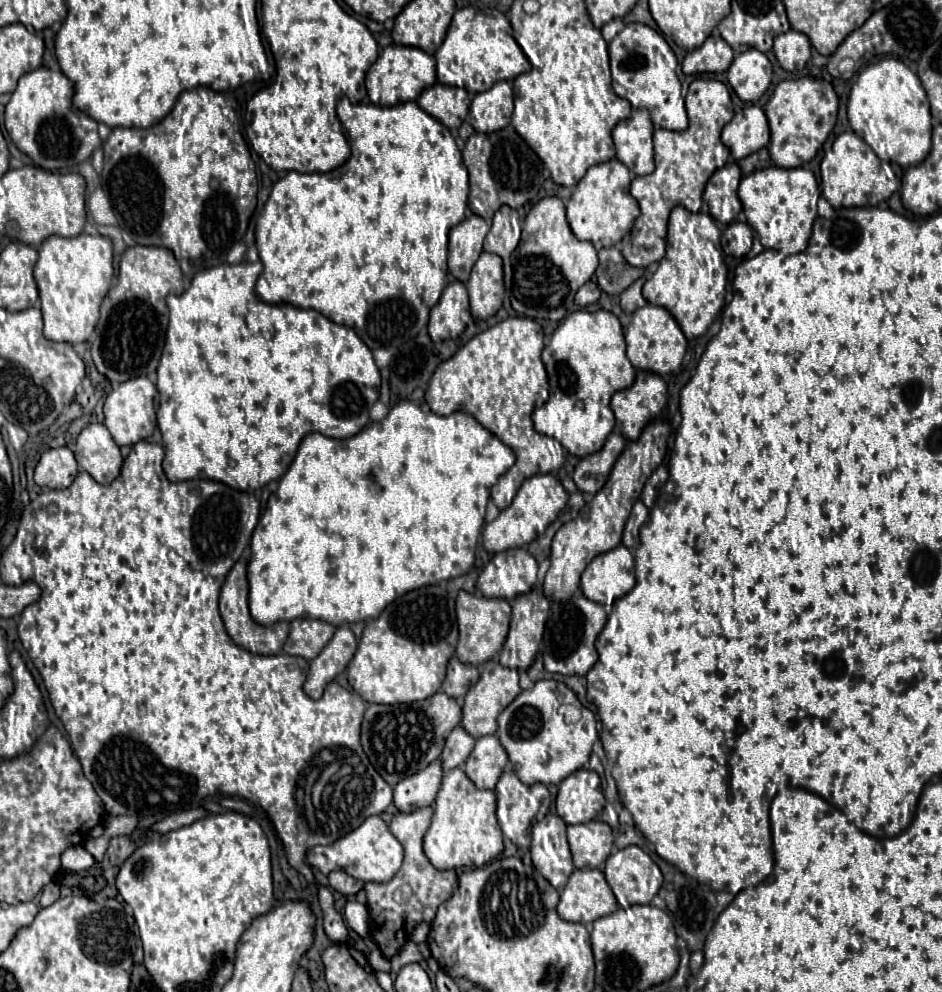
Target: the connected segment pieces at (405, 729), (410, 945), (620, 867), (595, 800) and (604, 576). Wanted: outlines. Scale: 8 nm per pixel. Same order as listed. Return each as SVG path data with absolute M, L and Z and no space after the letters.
M443 691L415 703L369 705L361 725L361 745L375 771L393 787L435 761L443 751L447 735L459 721L461 705Z
M407 940L400 951L391 959L391 971L398 973L403 966L421 960L424 960L424 957L420 953L417 944Z
M629 845L625 849L611 853L605 863L603 873L605 873L605 879L607 879L618 904L624 909L635 904L651 903L651 899L657 895L657 891L663 883L663 875L659 871L659 867L655 865L655 861L637 845Z
M577 769L559 783L555 807L565 823L587 823L601 813L605 803L607 799L595 771Z
M625 545L597 555L581 575L583 595L595 603L611 607L613 601L635 587L635 563Z

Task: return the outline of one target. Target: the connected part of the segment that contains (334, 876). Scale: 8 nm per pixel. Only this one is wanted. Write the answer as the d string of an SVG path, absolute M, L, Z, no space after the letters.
M333 871L333 873L329 873L329 885L331 885L335 891L343 893L343 895L355 895L355 893L359 893L359 889L365 887L363 881L353 879L353 877L347 875L345 871Z

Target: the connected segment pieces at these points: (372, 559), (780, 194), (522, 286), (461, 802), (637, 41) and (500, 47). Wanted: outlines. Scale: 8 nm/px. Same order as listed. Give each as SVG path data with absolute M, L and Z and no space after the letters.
M399 401L383 421L365 425L363 431L349 439L329 439L321 433L309 433L299 451L281 477L277 491L269 497L267 509L261 515L253 537L251 537L251 559L247 565L249 577L249 609L251 617L259 625L273 625L277 621L293 621L293 619L319 619L331 625L349 625L357 621L365 621L371 617L379 617L379 613L399 595L419 589L423 585L437 585L445 579L453 579L465 575L475 563L475 547L485 523L485 507L491 495L491 487L495 481L515 463L515 453L511 447L501 443L493 433L489 433L471 413L455 411L447 417L423 410L411 401Z
M769 167L755 171L741 179L739 199L743 203L747 223L757 233L763 247L777 249L785 255L801 253L803 249L807 249L811 227L813 221L817 219L817 199L819 199L819 187L815 175L809 169Z
M545 197L535 203L525 217L523 233L513 261L513 283L507 289L511 307L531 319L561 321L573 303L577 289L587 283L599 261L593 243L579 241L565 217L565 205L559 197Z
M457 767L445 773L435 799L431 827L425 833L423 849L427 859L441 871L459 867L481 867L503 853L503 833L495 817L495 793L477 789L473 781Z
M629 23L609 43L613 91L631 101L633 107L645 107L657 127L683 131L687 129L687 113L681 97L681 83L677 79L677 57L669 43L651 27L643 23Z
M463 7L455 11L447 37L435 53L437 81L443 85L459 85L471 95L491 89L495 81L509 81L531 69L525 53L513 39L511 25L499 9Z

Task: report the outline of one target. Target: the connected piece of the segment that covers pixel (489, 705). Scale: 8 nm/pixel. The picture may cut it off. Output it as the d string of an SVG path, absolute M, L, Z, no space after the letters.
M487 661L483 667L483 673L479 681L467 691L465 703L463 703L463 727L473 737L493 735L497 731L497 717L499 713L521 693L519 687L519 671L503 667L499 661Z

